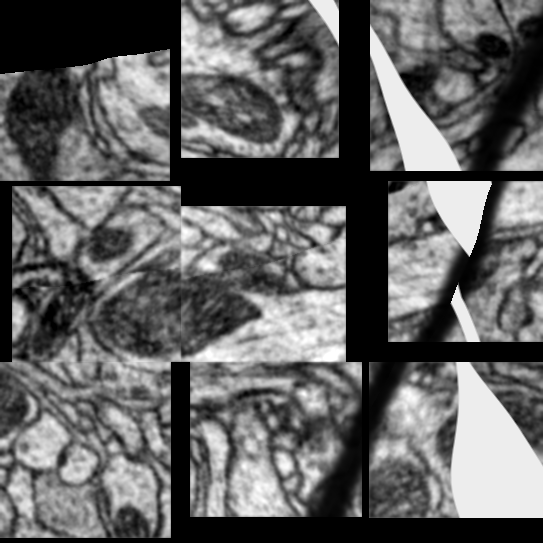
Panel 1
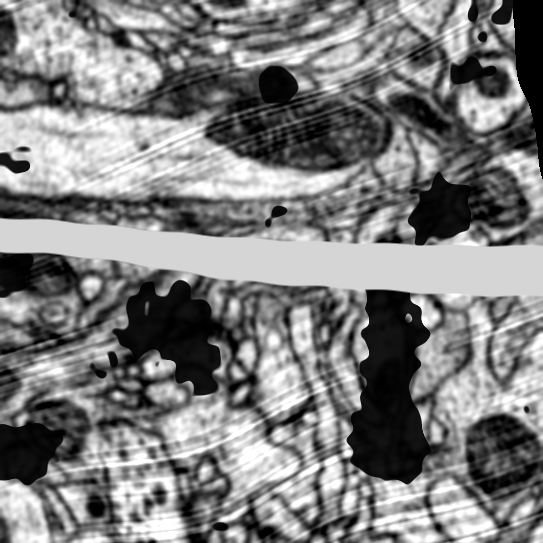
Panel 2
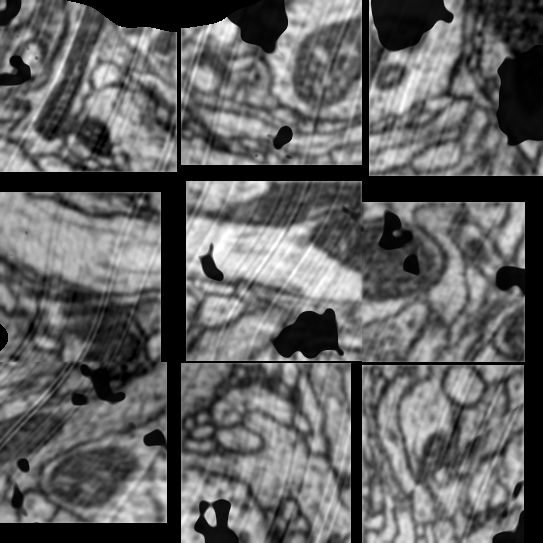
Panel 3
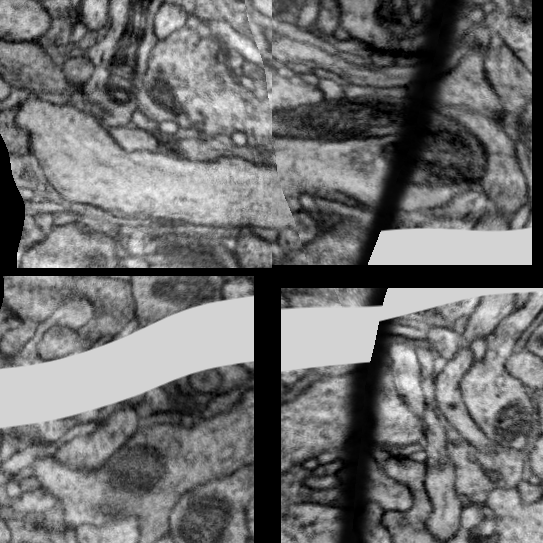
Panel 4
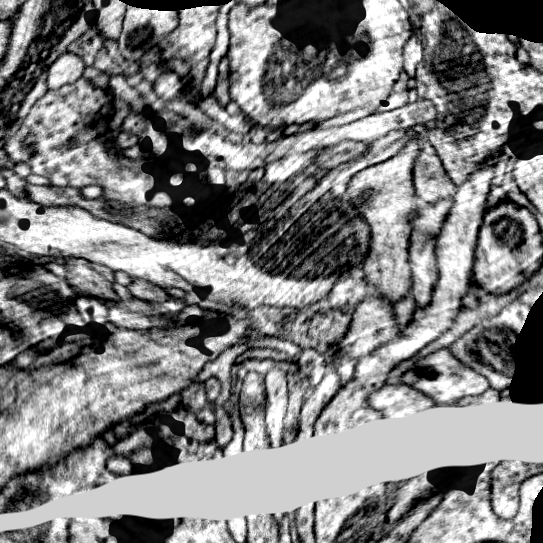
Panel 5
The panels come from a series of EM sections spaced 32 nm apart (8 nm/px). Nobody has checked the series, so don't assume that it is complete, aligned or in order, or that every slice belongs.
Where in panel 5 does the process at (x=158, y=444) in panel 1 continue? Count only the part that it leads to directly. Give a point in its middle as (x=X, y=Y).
(x=308, y=363)

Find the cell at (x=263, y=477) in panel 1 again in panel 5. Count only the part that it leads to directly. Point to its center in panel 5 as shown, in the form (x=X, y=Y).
(x=262, y=536)

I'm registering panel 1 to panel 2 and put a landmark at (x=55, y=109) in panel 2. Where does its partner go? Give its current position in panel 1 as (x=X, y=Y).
(x=432, y=235)

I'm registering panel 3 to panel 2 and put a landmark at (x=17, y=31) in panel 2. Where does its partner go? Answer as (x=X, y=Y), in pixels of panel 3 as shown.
(x=112, y=137)

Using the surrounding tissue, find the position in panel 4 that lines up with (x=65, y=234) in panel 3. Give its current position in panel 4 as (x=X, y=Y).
(x=164, y=183)

